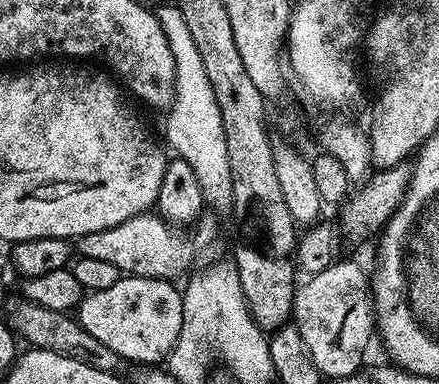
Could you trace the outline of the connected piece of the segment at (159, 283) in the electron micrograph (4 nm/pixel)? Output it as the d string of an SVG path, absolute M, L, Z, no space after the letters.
M122 276L110 288L87 293L76 311L84 332L108 344L127 363L162 364L169 359L182 327L182 295L173 281L165 278Z

